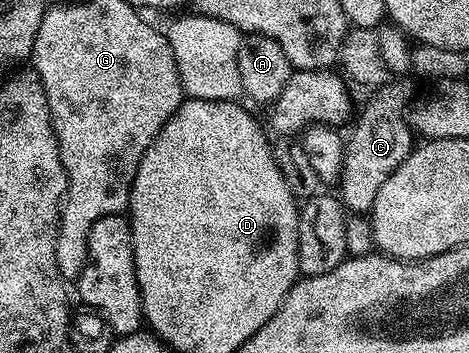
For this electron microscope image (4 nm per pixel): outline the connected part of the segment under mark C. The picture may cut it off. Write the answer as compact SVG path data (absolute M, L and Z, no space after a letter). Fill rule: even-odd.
M390 83L374 93L377 94L366 103L353 134L348 134L345 143L339 200L353 215L365 215L372 210L375 195L379 195L379 187L383 187L387 175L391 175L391 171L395 171L395 167L399 167L399 163L403 163L415 148L415 134L407 120L408 91L401 83Z

